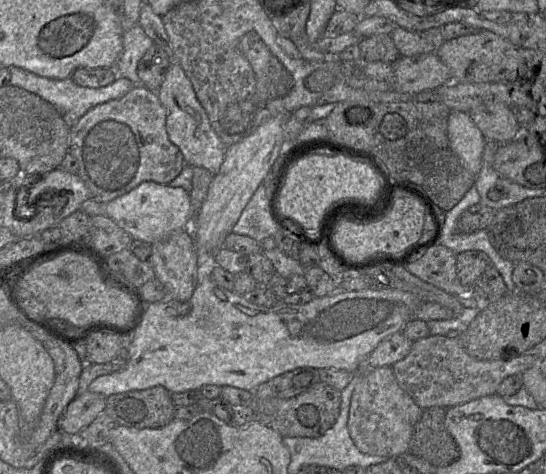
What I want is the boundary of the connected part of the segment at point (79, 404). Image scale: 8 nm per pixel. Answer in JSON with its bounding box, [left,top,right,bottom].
[58,390,106,436]

